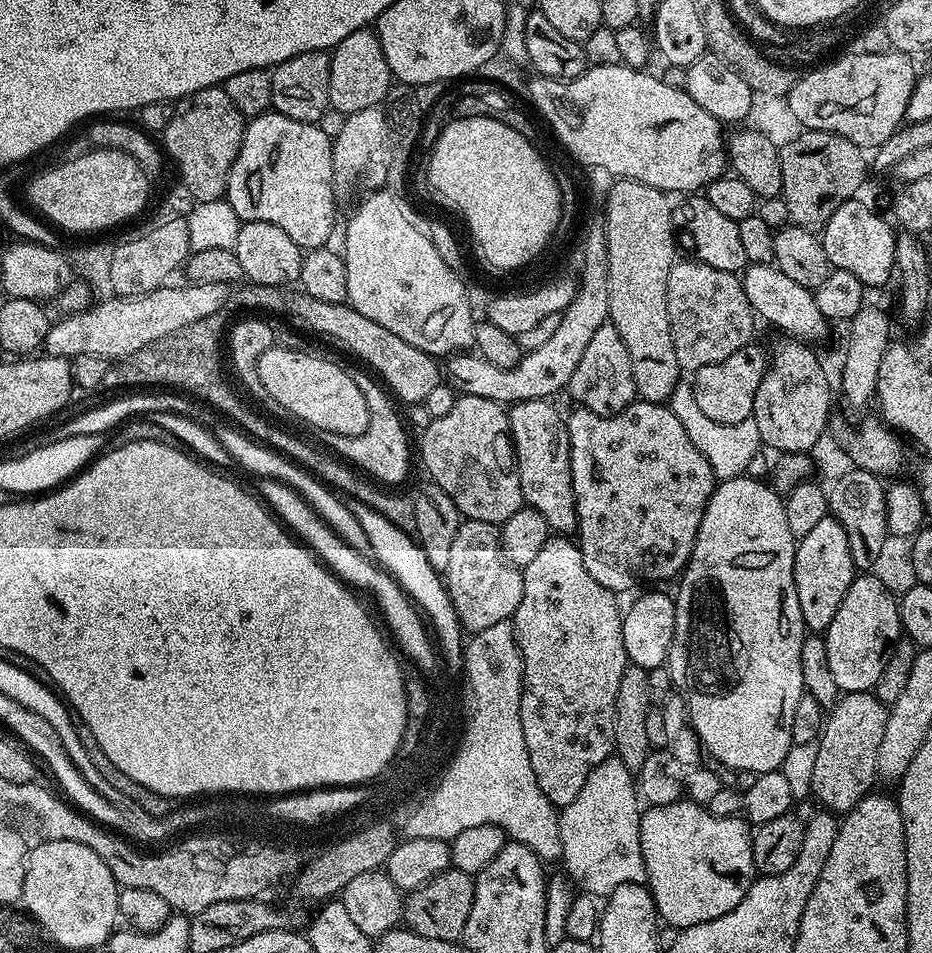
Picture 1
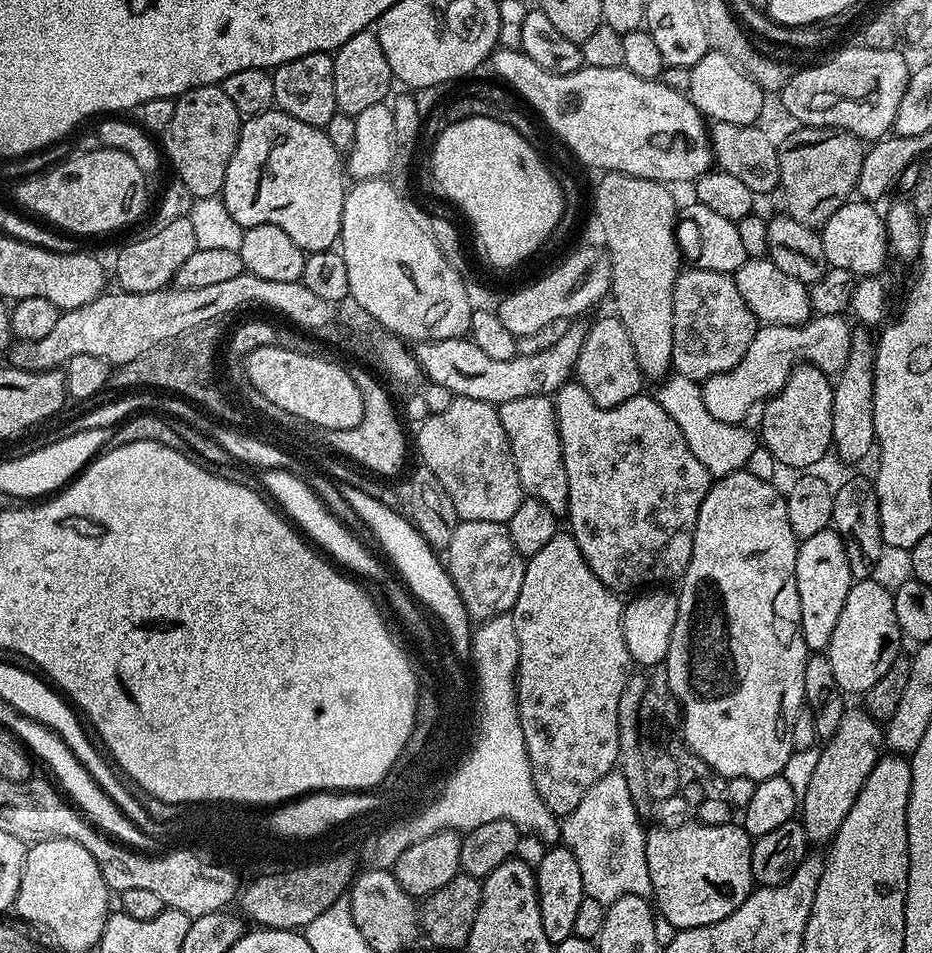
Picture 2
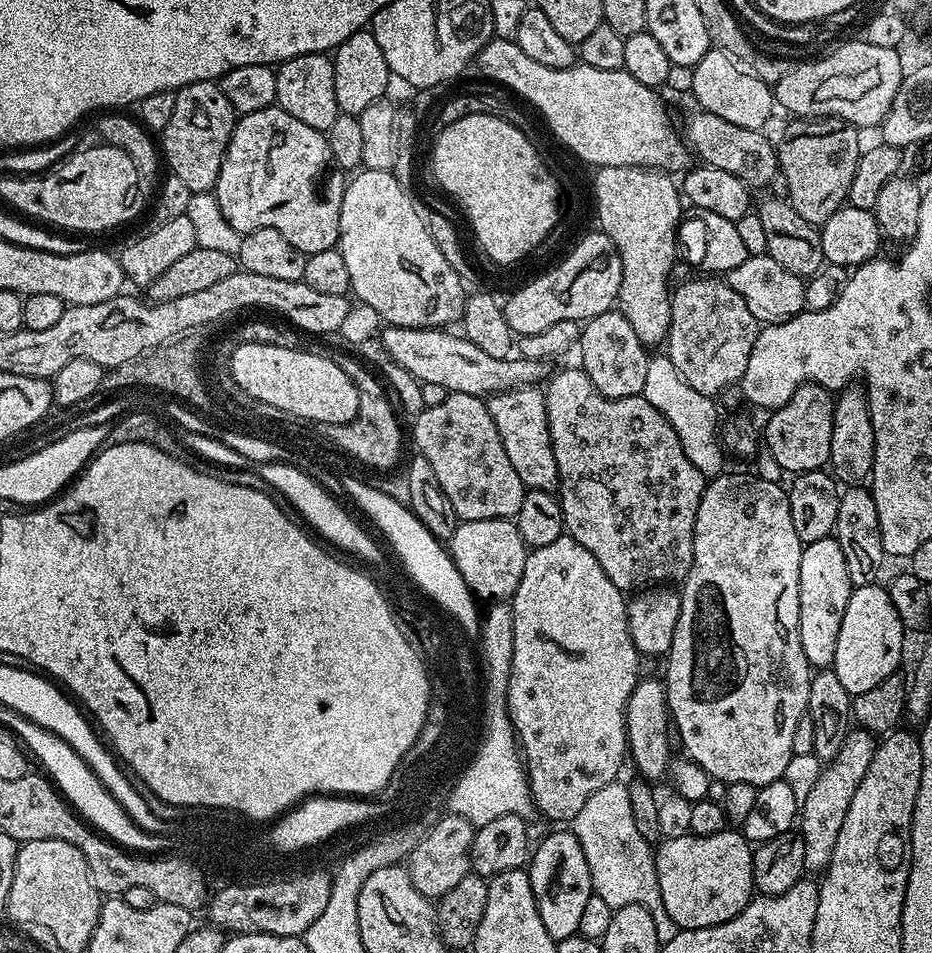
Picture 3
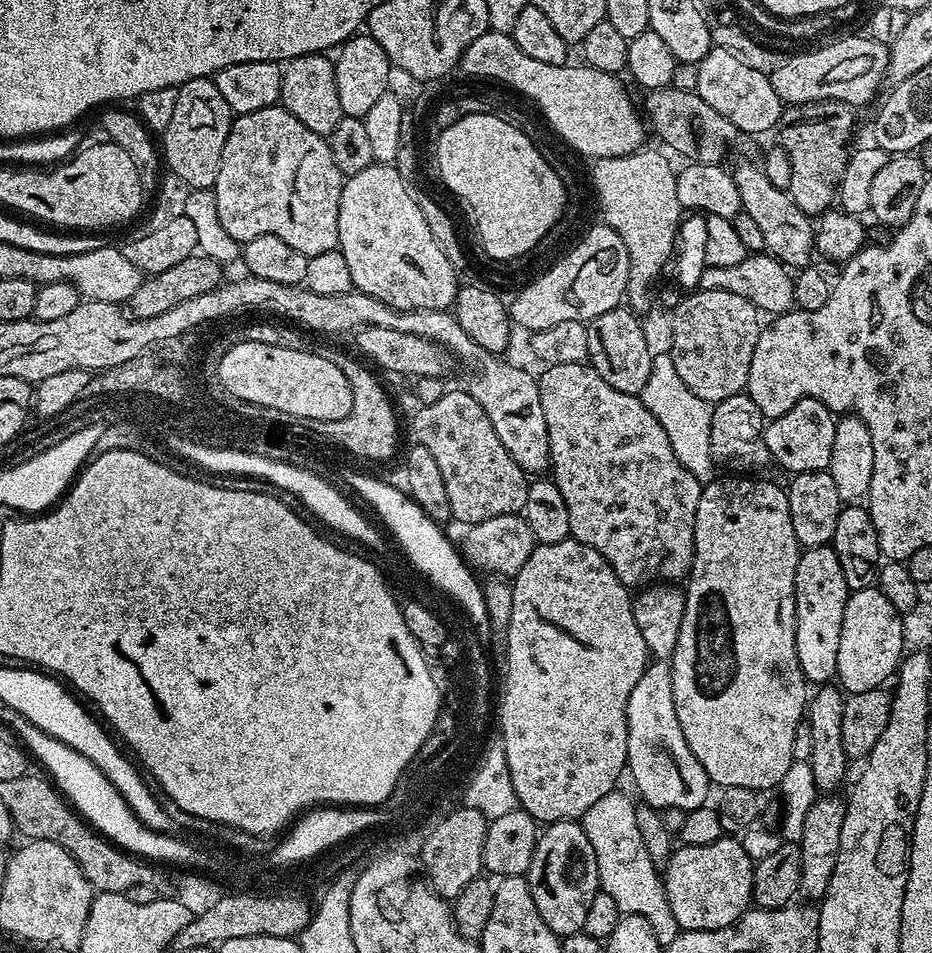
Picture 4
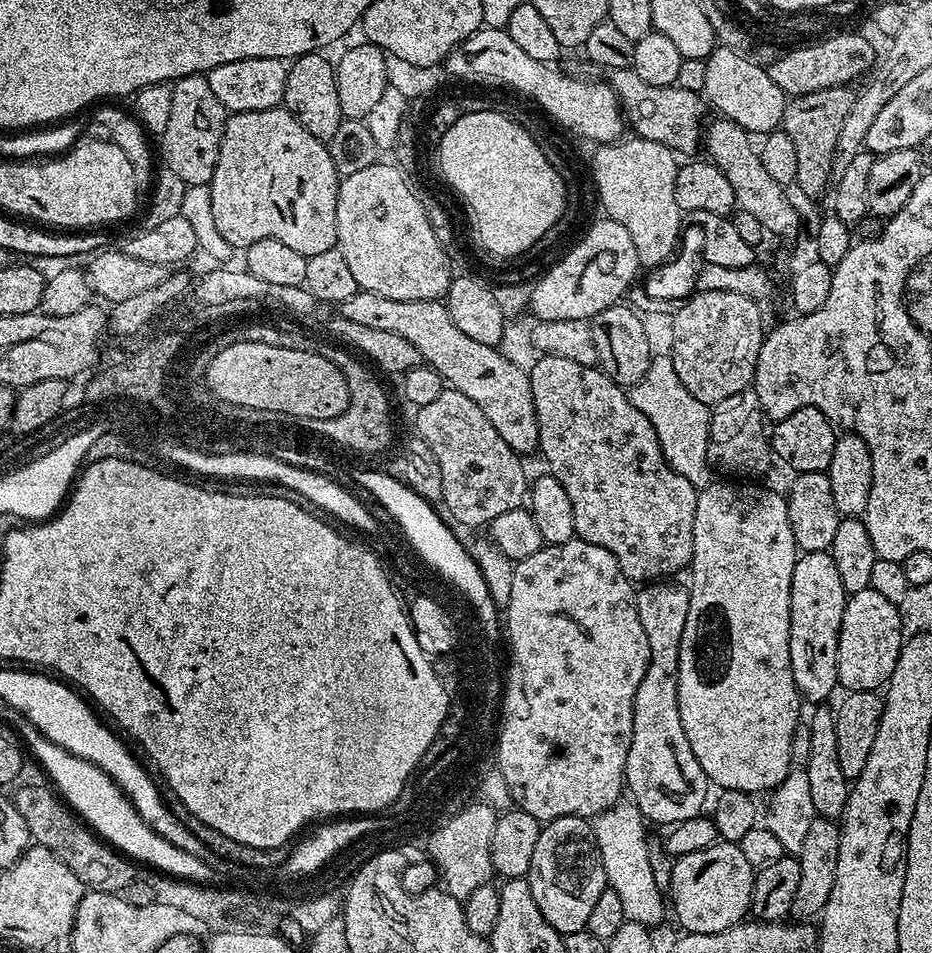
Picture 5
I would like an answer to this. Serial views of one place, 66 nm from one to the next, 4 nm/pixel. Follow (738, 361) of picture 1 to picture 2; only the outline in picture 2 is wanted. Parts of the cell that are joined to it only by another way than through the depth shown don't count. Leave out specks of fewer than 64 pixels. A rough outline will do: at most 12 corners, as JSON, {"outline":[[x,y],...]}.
{"outline":[[843,315],[757,327],[742,362],[701,383],[714,418],[744,424],[798,364],[846,366]]}

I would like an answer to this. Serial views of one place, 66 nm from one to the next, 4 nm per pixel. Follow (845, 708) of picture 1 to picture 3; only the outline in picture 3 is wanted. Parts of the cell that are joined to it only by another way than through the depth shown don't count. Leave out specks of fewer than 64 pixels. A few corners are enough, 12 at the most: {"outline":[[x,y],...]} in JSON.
{"outline":[[849,731],[799,805],[804,867],[827,868],[877,737]]}

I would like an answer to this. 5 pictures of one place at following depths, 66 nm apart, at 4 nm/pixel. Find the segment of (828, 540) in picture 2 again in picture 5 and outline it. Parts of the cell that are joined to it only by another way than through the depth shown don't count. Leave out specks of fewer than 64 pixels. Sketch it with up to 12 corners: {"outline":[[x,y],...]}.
{"outline":[[831,551],[790,582],[790,666],[805,701],[837,691],[849,593]]}

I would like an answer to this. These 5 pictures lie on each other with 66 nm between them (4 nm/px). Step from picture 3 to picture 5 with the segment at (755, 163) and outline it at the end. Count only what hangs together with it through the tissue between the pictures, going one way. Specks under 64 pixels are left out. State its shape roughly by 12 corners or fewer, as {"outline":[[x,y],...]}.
{"outline":[[630,68],[607,83],[627,127],[677,154],[702,148],[699,92],[642,82]]}

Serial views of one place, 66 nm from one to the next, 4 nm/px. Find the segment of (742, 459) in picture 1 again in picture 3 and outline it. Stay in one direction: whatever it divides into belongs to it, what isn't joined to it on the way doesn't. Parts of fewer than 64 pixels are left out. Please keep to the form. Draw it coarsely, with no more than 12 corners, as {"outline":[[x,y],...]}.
{"outline":[[667,354],[648,361],[643,396],[706,477],[725,471],[717,401]]}

